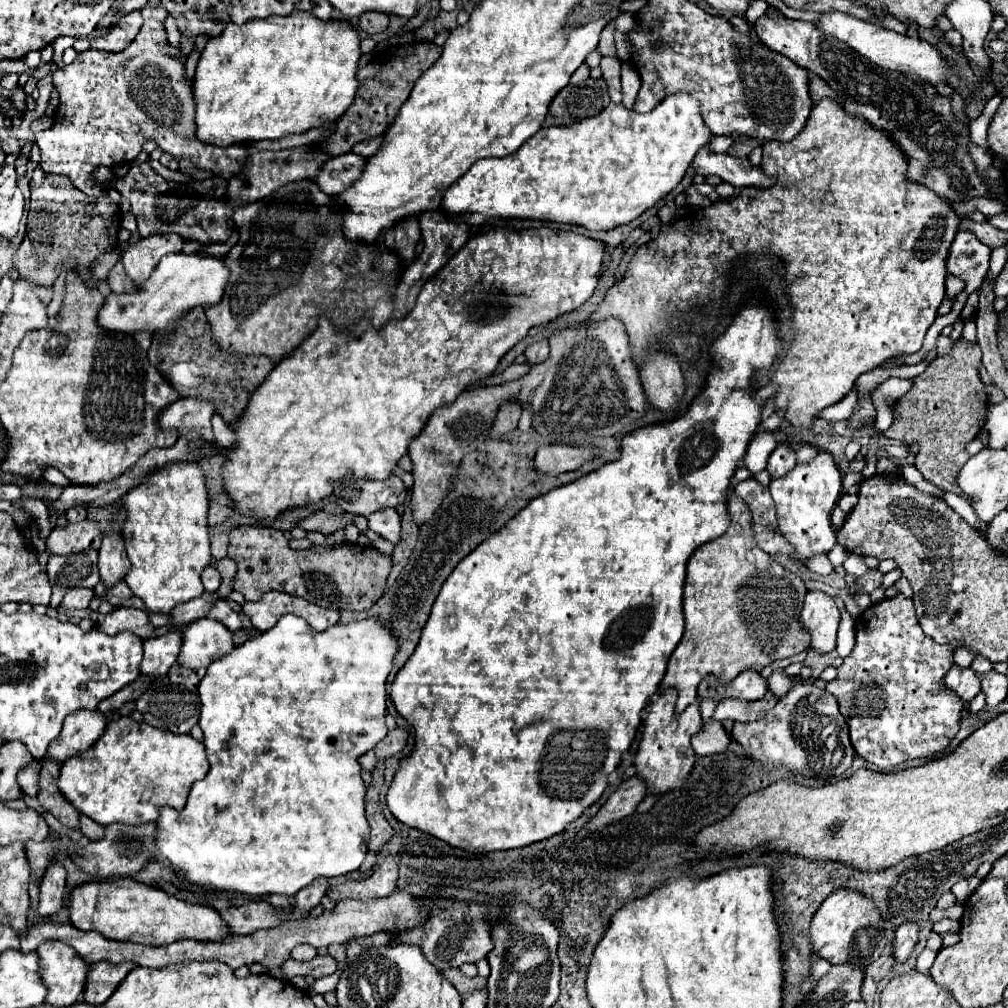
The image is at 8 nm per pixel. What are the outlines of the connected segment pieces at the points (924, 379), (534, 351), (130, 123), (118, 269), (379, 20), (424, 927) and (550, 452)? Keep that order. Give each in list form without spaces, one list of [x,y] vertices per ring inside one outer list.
[[[965,339],[955,341],[949,355],[937,357],[935,361],[929,363],[925,373],[915,377],[913,389],[897,401],[897,419],[883,433],[885,437],[903,441],[907,445],[917,443],[919,453],[917,453],[917,459],[915,459],[915,467],[925,475],[927,481],[935,483],[937,487],[941,487],[945,491],[957,493],[957,495],[961,495],[961,493],[957,491],[955,477],[957,477],[957,471],[961,471],[961,467],[969,459],[969,455],[965,451],[965,445],[981,433],[983,423],[985,423],[985,415],[987,415],[989,399],[987,399],[987,393],[985,393],[983,383],[979,379],[979,371],[977,371],[979,365],[981,365],[981,349],[977,347],[977,343],[967,343]]]
[[[543,339],[543,341],[537,341],[537,343],[533,343],[531,347],[527,347],[525,349],[525,359],[527,359],[527,363],[529,365],[535,365],[535,363],[543,363],[545,359],[547,359],[547,355],[549,355],[549,341],[547,339]]]
[[[153,19],[145,21],[143,27],[141,27],[141,31],[137,33],[135,41],[133,41],[129,47],[125,47],[123,51],[109,53],[109,51],[87,49],[87,51],[79,53],[73,63],[63,65],[61,69],[57,69],[57,71],[53,73],[53,85],[55,85],[55,89],[61,93],[61,103],[59,103],[59,109],[57,109],[57,115],[59,115],[61,119],[55,119],[55,123],[53,123],[51,129],[37,133],[35,139],[33,139],[35,145],[37,145],[39,151],[41,151],[41,161],[39,161],[39,165],[41,165],[41,169],[43,169],[45,173],[67,175],[79,191],[83,191],[83,193],[91,197],[98,197],[102,191],[106,190],[105,185],[93,182],[91,179],[93,171],[95,171],[97,167],[113,167],[113,165],[123,163],[123,161],[135,161],[137,155],[141,153],[141,147],[143,147],[145,141],[157,141],[157,145],[159,145],[165,153],[169,153],[169,155],[173,155],[173,157],[177,157],[177,159],[193,159],[193,161],[199,161],[199,163],[193,163],[193,165],[199,167],[199,169],[211,169],[215,175],[221,175],[223,179],[231,179],[233,175],[237,175],[237,171],[241,171],[241,167],[243,167],[243,163],[245,163],[245,159],[247,159],[247,147],[245,147],[245,145],[231,145],[231,147],[225,147],[225,149],[217,149],[217,147],[213,147],[213,145],[205,145],[205,143],[197,141],[197,137],[195,137],[195,101],[193,101],[193,91],[191,91],[191,87],[189,87],[189,81],[185,79],[185,59],[183,59],[183,55],[181,55],[179,49],[173,49],[173,47],[169,45],[167,33],[165,33],[161,21],[153,21]]]
[[[117,261],[115,267],[109,271],[107,281],[109,281],[111,291],[115,291],[115,293],[125,293],[125,291],[129,291],[129,285],[133,285],[133,281],[127,277],[121,261]]]
[[[363,13],[359,17],[359,29],[365,31],[367,35],[373,35],[373,33],[381,33],[385,31],[389,25],[389,17],[385,13]]]
[[[453,903],[451,907],[447,907],[443,911],[435,909],[425,923],[417,925],[413,929],[393,931],[395,945],[397,943],[419,945],[423,955],[427,957],[427,961],[433,963],[433,967],[441,973],[447,969],[461,967],[463,963],[477,963],[479,959],[485,959],[493,947],[493,941],[489,935],[489,923],[483,919],[485,913],[487,913],[487,909],[477,903]]]
[[[547,445],[539,447],[533,459],[533,467],[541,475],[561,475],[579,469],[587,459],[591,459],[593,449],[571,447],[571,445]]]

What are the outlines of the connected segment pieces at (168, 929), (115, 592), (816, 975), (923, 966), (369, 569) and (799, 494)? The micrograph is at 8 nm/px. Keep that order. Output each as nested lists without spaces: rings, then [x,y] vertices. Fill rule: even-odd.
[[[131,877],[115,881],[89,881],[77,885],[69,895],[69,913],[75,929],[97,931],[113,941],[131,941],[143,945],[169,945],[173,941],[195,939],[209,941],[229,935],[221,915],[213,907],[181,901],[163,889],[137,883]]]
[[[125,581],[117,583],[117,587],[107,589],[107,593],[105,593],[105,599],[107,599],[113,607],[121,607],[129,597],[133,597],[133,593],[131,593],[131,589],[127,587]]]
[[[825,959],[815,961],[810,969],[810,975],[814,980],[819,980],[831,968],[831,963]]]
[[[925,949],[921,955],[919,955],[919,959],[917,959],[917,971],[921,971],[921,973],[929,973],[929,969],[931,969],[931,965],[933,965],[933,961],[935,961],[935,951],[931,951],[931,949]]]
[[[237,527],[229,533],[229,559],[237,563],[233,587],[245,601],[257,601],[267,591],[283,591],[337,611],[367,611],[383,595],[391,559],[377,549],[343,543],[329,551],[287,551],[287,545],[283,533],[273,527]]]
[[[819,451],[813,461],[797,465],[789,475],[785,475],[785,479],[773,479],[769,491],[775,501],[779,531],[795,549],[791,555],[795,561],[805,563],[807,559],[833,549],[835,529],[831,525],[831,511],[841,497],[841,473],[829,453]]]

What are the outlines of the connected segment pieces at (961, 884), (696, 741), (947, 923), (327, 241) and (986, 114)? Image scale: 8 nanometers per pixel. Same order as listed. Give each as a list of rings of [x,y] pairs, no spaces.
[[[967,879],[959,880],[951,889],[957,901],[961,904],[964,904],[971,895],[971,892],[968,888],[968,882],[966,880]]]
[[[715,719],[703,721],[701,731],[691,739],[691,745],[693,745],[697,757],[705,757],[705,755],[713,755],[713,753],[723,753],[729,743],[731,743],[729,735],[725,733],[723,725],[719,721],[715,721]]]
[[[943,919],[943,921],[933,925],[933,931],[939,933],[939,935],[941,933],[959,933],[959,929],[961,929],[961,923],[953,921],[953,919]]]
[[[263,201],[235,209],[233,221],[239,225],[239,241],[227,255],[231,277],[223,301],[205,307],[211,337],[219,349],[231,351],[233,355],[265,355],[277,363],[289,355],[305,335],[313,333],[321,315],[335,319],[335,327],[343,331],[353,327],[361,317],[367,317],[375,329],[381,329],[391,319],[393,293],[401,279],[399,259],[389,251],[375,251],[373,245],[347,241],[341,231],[341,219],[343,215],[331,215],[323,225],[315,219],[315,209],[289,209]]]
[[[1000,96],[992,97],[986,104],[981,115],[972,121],[969,126],[970,140],[981,147],[989,148],[987,142],[987,130],[999,107],[1002,98]]]

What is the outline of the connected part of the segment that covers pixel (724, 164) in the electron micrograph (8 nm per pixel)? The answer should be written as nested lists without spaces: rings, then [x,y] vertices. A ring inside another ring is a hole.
[[[703,145],[693,159],[695,173],[701,175],[717,175],[725,183],[735,187],[769,187],[773,179],[769,179],[759,167],[753,167],[747,159],[735,159],[727,153],[715,153],[709,145]]]

